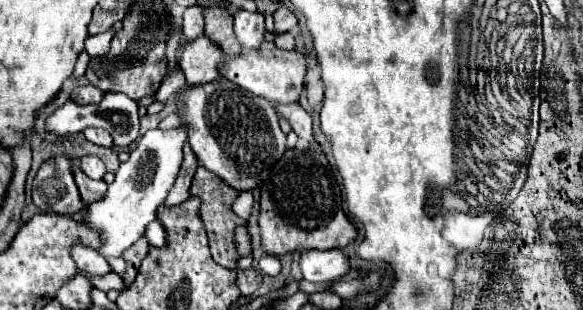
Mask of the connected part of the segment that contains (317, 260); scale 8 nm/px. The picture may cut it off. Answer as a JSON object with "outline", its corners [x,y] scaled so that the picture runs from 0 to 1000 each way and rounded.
{"outline":[[[587,803],[518,810],[515,868],[521,900],[552,913],[552,906],[576,906],[580,894],[593,887],[600,874],[600,855]]]}

